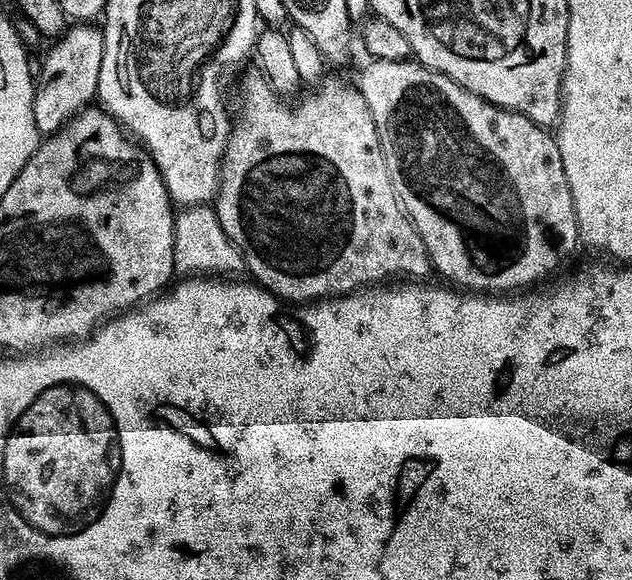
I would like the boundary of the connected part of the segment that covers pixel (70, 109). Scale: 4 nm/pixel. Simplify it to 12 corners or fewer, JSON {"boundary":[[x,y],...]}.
{"boundary":[[75,23],[42,58],[33,103],[55,135],[96,100],[103,30]]}

